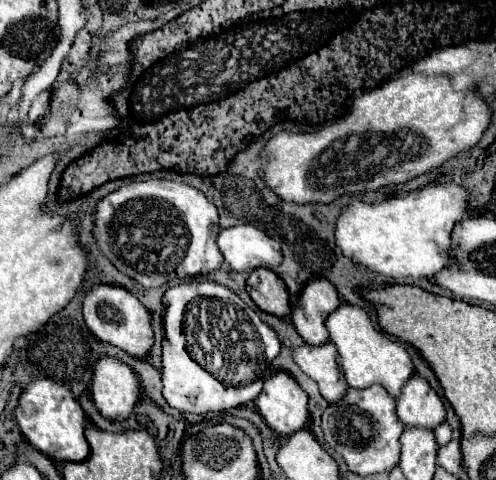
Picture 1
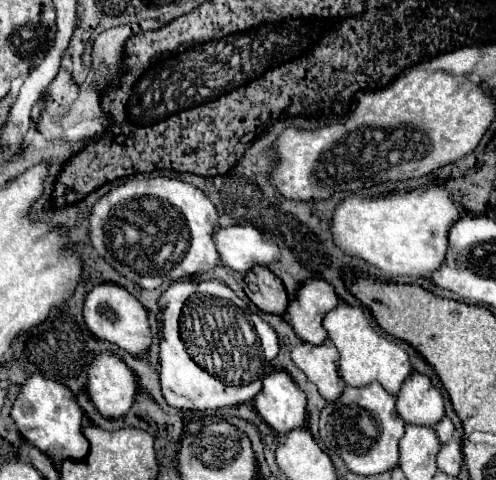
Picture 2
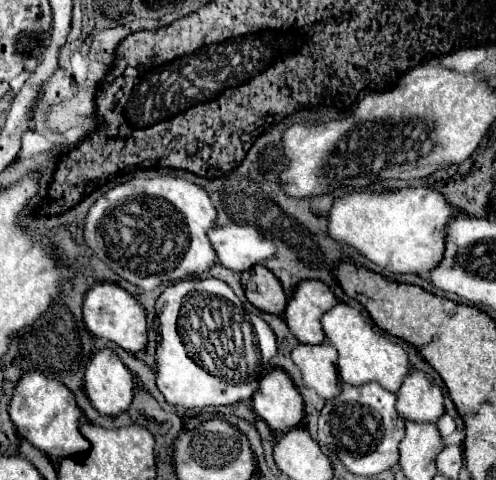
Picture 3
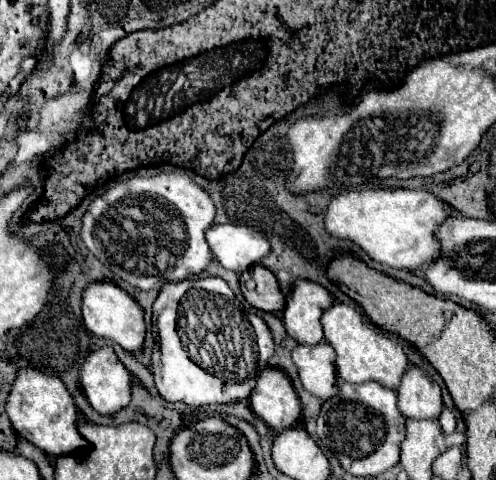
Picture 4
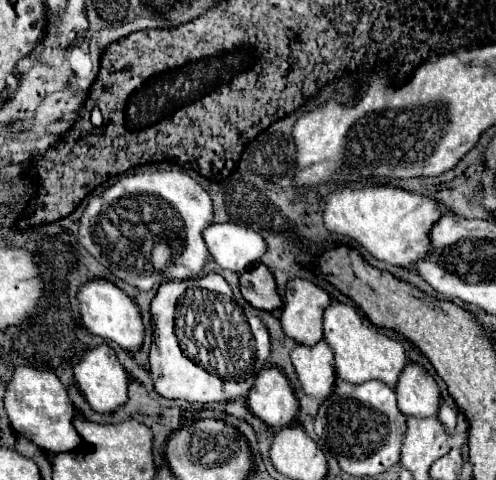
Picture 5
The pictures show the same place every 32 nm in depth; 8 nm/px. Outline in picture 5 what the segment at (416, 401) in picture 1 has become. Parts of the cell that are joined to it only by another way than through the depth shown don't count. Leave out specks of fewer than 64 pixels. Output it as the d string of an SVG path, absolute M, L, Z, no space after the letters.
M408 364L396 382L398 408L404 416L434 416L438 414L440 390L434 378L420 364Z

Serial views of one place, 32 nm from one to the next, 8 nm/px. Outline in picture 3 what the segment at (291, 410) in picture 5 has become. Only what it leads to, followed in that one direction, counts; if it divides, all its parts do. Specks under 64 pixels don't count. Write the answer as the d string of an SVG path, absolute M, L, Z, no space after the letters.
M270 370L260 378L260 388L252 394L252 408L276 432L286 432L304 418L302 396L284 370Z

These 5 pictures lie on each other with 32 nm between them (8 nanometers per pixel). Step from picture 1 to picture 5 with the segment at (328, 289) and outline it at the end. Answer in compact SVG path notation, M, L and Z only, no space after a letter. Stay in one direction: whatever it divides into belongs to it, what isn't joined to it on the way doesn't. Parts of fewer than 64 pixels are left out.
M294 278L282 294L280 324L286 336L300 344L322 340L322 314L330 306L330 296L316 284Z

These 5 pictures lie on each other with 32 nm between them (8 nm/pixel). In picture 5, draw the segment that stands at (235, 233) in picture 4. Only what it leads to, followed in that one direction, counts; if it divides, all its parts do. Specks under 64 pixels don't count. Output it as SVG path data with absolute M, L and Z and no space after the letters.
M210 224L202 236L214 262L238 274L256 264L266 252L264 238L242 224Z

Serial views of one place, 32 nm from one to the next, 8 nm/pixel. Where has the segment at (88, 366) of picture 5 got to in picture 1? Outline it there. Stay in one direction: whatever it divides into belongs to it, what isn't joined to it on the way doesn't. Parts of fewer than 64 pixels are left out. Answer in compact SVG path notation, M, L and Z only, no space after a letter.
M102 356L90 380L90 392L104 418L126 420L140 396L140 384L132 368L112 356Z

